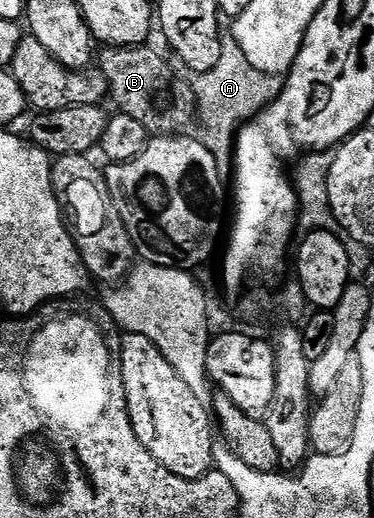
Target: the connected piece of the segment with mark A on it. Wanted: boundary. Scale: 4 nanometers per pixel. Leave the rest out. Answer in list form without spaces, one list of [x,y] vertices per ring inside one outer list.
[[[226,35],[222,37],[220,60],[216,67],[212,67],[212,71],[207,73],[197,74],[193,80],[194,101],[198,104],[196,121],[199,126],[203,125],[201,136],[205,138],[205,147],[212,159],[216,159],[219,174],[229,174],[239,129],[253,121],[266,106],[278,98],[278,92],[284,84],[283,78],[256,71],[256,67],[248,63],[244,51],[240,51],[240,47],[234,42],[233,36]]]

